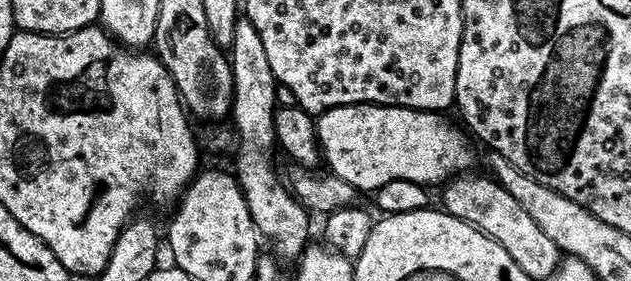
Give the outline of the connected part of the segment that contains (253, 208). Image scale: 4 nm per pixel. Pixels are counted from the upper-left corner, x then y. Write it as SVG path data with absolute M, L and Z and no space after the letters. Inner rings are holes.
M238 17L235 24L235 40L228 47L228 57L233 67L233 109L231 122L239 139L237 150L237 170L235 177L245 194L247 208L253 217L258 235L270 242L272 253L278 259L300 259L309 238L310 211L306 210L288 185L277 175L269 153L275 150L277 137L273 131L273 111L277 109L276 88L278 81L271 72L271 63L267 61L267 51L263 49L263 40L255 32L255 24L247 17Z

